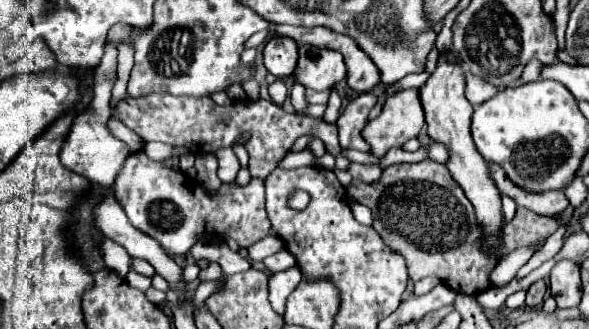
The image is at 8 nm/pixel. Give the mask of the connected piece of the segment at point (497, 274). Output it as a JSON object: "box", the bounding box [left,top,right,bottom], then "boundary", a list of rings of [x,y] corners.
{"box":[490,249,533,287],"boundary":[[[519,249],[519,251],[513,251],[513,253],[505,255],[505,257],[499,261],[499,265],[493,269],[493,273],[490,273],[491,283],[493,283],[495,287],[509,283],[509,281],[517,275],[519,267],[529,261],[531,255],[533,255],[533,253],[531,253],[529,249]]]}

